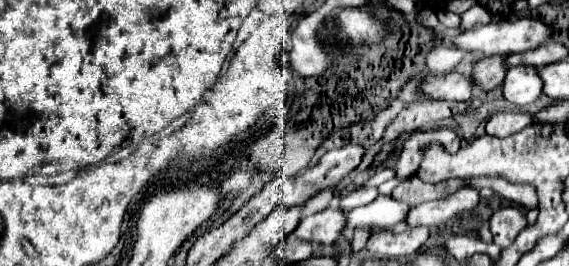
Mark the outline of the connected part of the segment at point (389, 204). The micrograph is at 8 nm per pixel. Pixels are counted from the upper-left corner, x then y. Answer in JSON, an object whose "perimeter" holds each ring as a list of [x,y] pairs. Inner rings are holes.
{"perimeter":[[[377,196],[371,204],[355,208],[347,214],[347,230],[343,232],[343,236],[347,240],[353,238],[353,230],[357,226],[369,224],[369,226],[393,226],[397,222],[403,222],[405,216],[409,214],[413,206],[401,200],[395,200],[391,196]]]}

